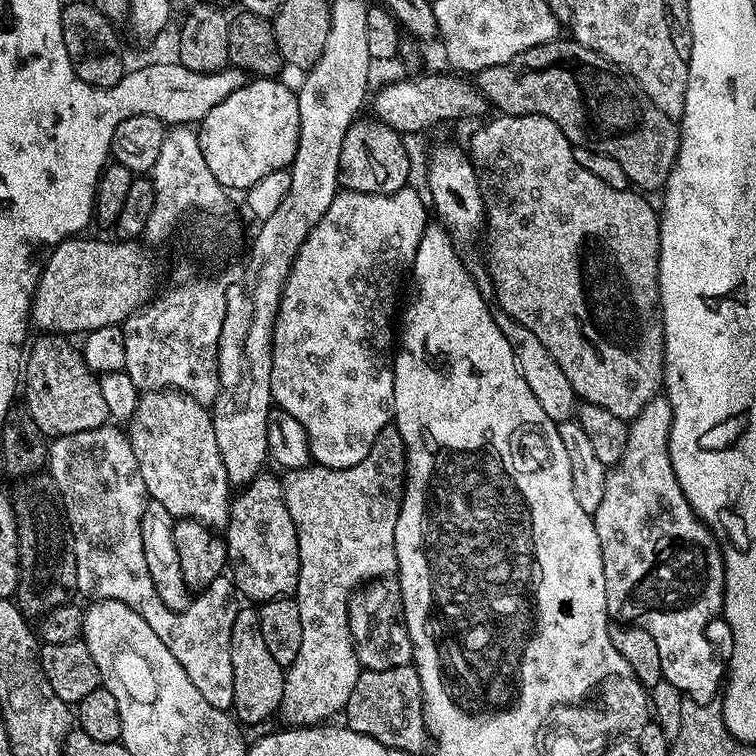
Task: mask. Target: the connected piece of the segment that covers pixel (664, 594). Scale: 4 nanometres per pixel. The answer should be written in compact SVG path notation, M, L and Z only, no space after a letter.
M640 436L633 439L631 442L624 445L617 461L615 464L611 465L607 469L606 475L604 477L604 493L602 494L602 502L598 506L598 510L594 513L594 523L596 526L596 533L598 534L598 542L600 543L600 553L602 554L602 558L604 559L604 577L606 578L606 606L608 607L609 617L613 621L619 622L621 624L633 624L634 626L638 626L642 630L646 630L646 634L650 634L650 638L654 638L654 646L658 646L658 658L660 659L660 674L663 679L668 680L672 683L680 693L683 693L685 697L689 700L693 700L695 703L711 705L713 703L715 696L717 699L718 693L722 688L722 660L719 660L718 657L712 653L712 644L708 641L708 636L704 631L708 628L708 623L711 622L712 619L719 617L721 615L722 609L724 607L724 557L720 554L720 546L716 543L716 537L712 531L709 530L707 526L705 526L704 521L699 519L695 512L692 511L691 506L688 505L688 499L684 497L682 494L682 490L678 486L678 482L676 481L676 475L674 474L674 470L672 469L672 463L670 462L670 458L663 451L655 452L652 449L652 440L648 436Z

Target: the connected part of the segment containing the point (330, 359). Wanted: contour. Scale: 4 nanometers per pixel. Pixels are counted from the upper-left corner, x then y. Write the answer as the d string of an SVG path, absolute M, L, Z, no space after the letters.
M406 186L402 190L397 192L391 192L389 196L383 196L382 194L366 194L365 192L350 192L347 190L337 191L336 196L333 197L330 202L330 206L319 222L310 230L310 234L302 242L298 254L292 262L292 268L288 271L288 276L284 282L284 292L280 296L280 308L276 312L275 324L272 327L272 373L270 374L270 382L272 383L272 398L273 401L288 416L293 416L298 423L304 427L304 432L308 435L308 448L312 451L312 456L317 465L321 468L349 468L350 466L362 462L362 458L366 458L366 454L372 449L372 443L376 441L376 436L380 431L390 424L390 409L392 407L392 361L394 359L394 320L392 324L392 315L397 315L398 304L396 308L396 291L400 288L400 283L405 283L406 273L411 269L412 263L414 262L414 254L418 250L418 242L422 238L425 228L429 227L430 224L430 212L426 207L426 200L423 195L420 196L412 189L412 186Z

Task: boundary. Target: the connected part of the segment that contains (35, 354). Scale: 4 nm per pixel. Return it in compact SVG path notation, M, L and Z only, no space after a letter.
M64 334L37 337L31 341L22 364L22 400L24 396L26 414L34 418L37 432L41 437L55 438L105 427L110 417L100 381L88 368L81 349L72 348L71 339Z

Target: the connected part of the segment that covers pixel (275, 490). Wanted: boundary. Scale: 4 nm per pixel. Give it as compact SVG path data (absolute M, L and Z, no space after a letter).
M259 474L237 492L240 493L237 496L235 493L231 501L228 527L222 537L235 591L241 592L248 602L291 597L296 591L300 559L296 527L290 518L290 510L286 510L281 477Z

